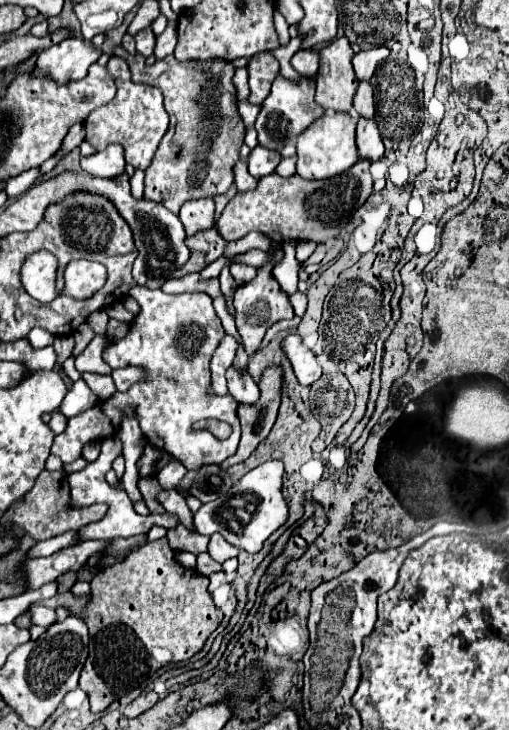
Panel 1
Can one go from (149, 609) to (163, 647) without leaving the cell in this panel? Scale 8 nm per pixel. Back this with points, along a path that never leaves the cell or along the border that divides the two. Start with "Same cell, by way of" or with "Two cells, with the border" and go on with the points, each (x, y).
Same cell, by way of (167, 625)

